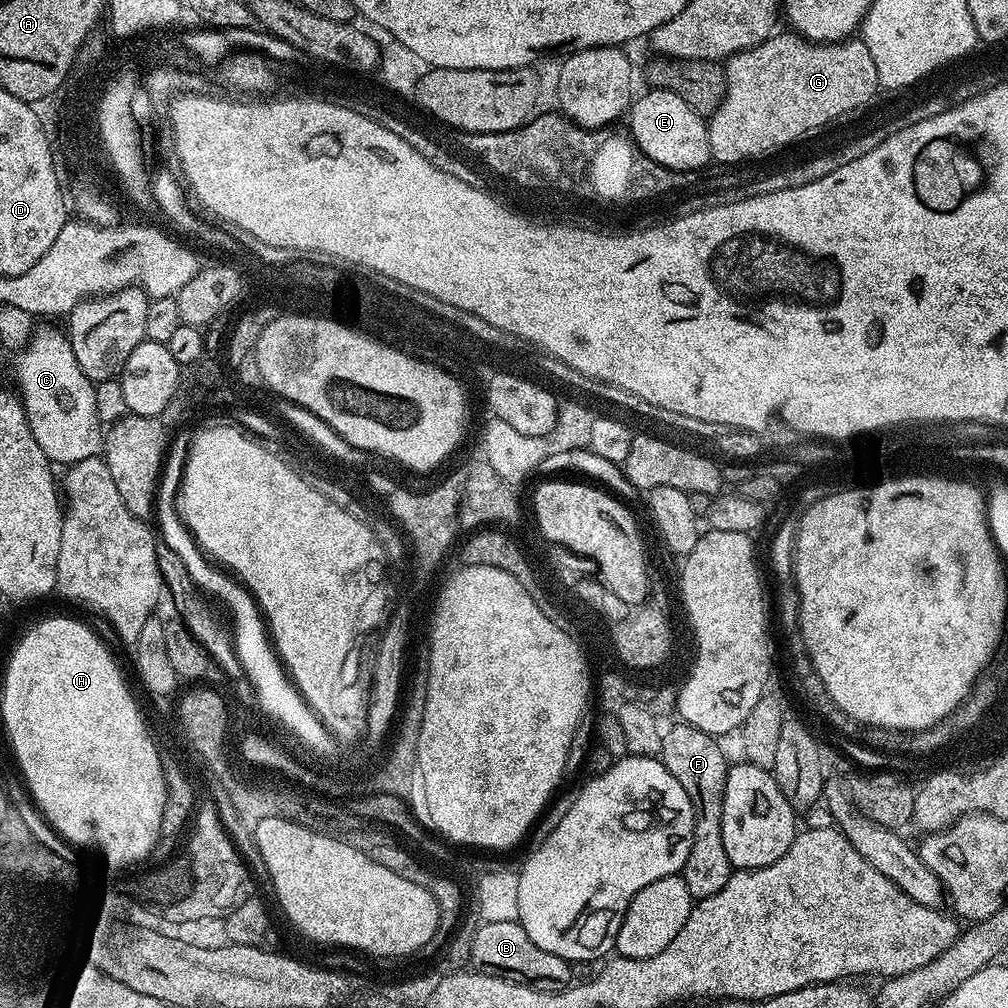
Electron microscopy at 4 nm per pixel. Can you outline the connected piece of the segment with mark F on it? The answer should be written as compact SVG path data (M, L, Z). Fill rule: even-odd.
M676 722L672 729L669 727L665 731L658 759L664 763L666 770L670 770L670 774L674 774L674 778L678 778L678 782L682 782L686 794L692 800L692 807L696 809L694 842L690 850L690 858L684 863L682 875L693 901L705 900L718 894L722 890L722 886L726 886L726 882L732 877L734 871L730 858L726 858L726 846L722 846L722 802L730 765L728 759L722 754L717 737L698 730L693 724L683 722Z

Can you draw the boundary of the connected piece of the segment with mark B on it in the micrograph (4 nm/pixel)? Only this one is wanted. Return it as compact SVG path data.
M519 920L481 923L474 934L471 963L489 976L501 976L519 984L527 982L533 986L564 986L573 979L573 965L558 958L558 954L550 954L550 950L542 950L542 946L537 946Z

